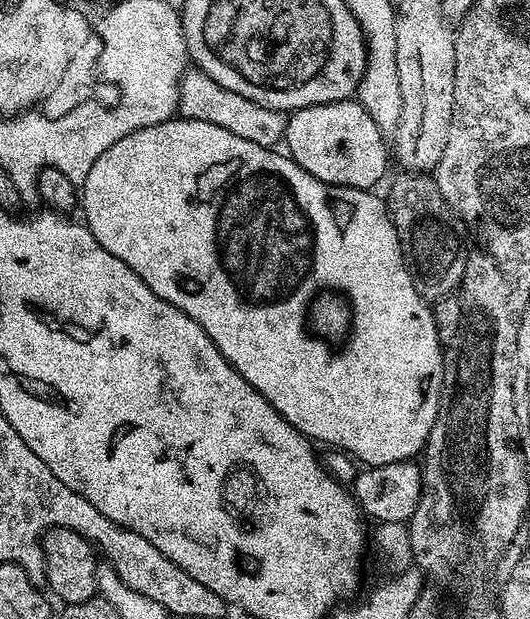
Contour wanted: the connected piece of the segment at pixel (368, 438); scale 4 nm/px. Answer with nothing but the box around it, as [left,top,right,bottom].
[81,117,445,467]

